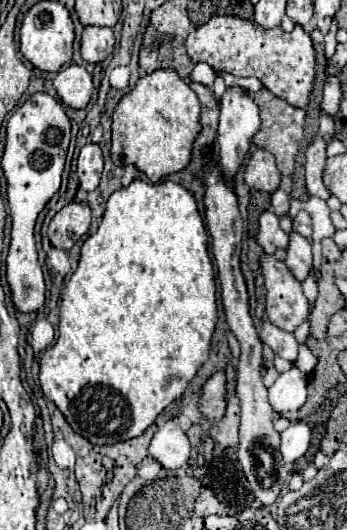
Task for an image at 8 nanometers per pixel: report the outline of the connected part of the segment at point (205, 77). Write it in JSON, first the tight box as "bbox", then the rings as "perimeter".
{"bbox":[190,63,216,85],"perimeter":[[[198,63],[198,65],[194,67],[194,71],[192,71],[190,77],[192,77],[192,81],[204,83],[204,85],[212,85],[216,73],[214,73],[214,69],[212,69],[208,63]]]}

